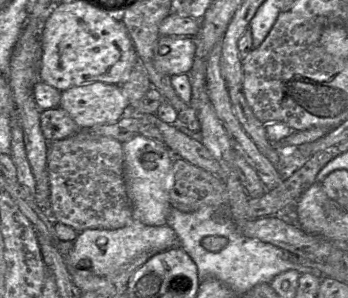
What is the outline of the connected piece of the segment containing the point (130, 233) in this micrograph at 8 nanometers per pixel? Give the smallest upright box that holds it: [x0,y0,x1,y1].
[66,219,179,276]

